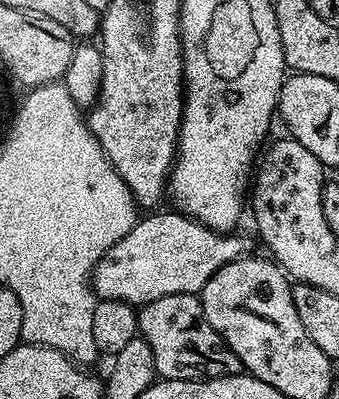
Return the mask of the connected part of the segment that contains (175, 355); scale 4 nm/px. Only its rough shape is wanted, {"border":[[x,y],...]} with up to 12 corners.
{"border":[[198,294],[140,306],[162,381],[234,377],[241,360]]}

